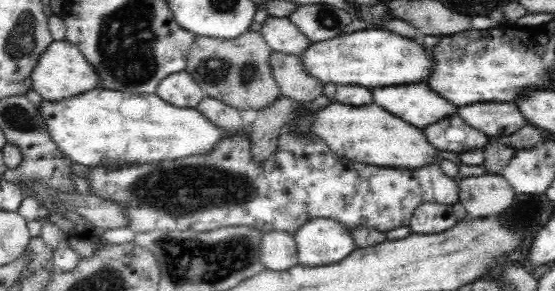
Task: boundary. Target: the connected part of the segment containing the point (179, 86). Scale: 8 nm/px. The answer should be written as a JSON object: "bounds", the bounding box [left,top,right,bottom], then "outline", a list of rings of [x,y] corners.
{"bounds":[155,70,205,109],"outline":[[[185,70],[159,81],[155,93],[167,103],[187,109],[196,109],[205,97],[203,90]]]}

